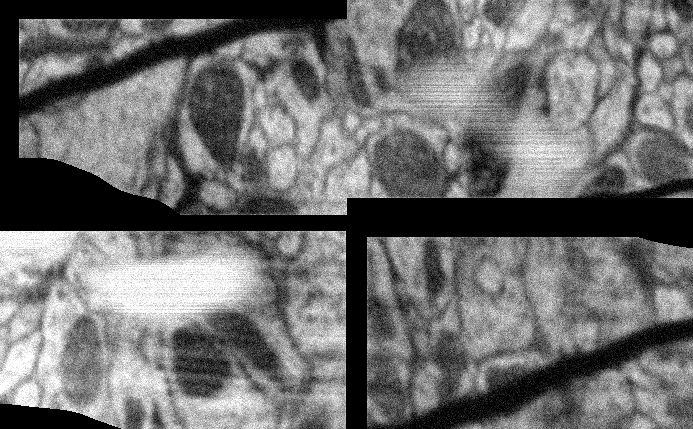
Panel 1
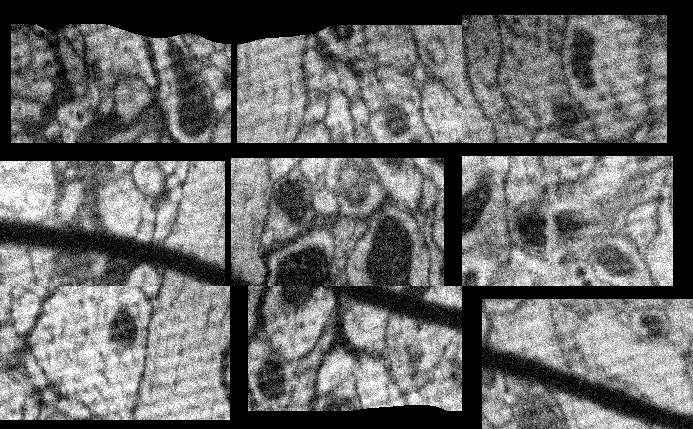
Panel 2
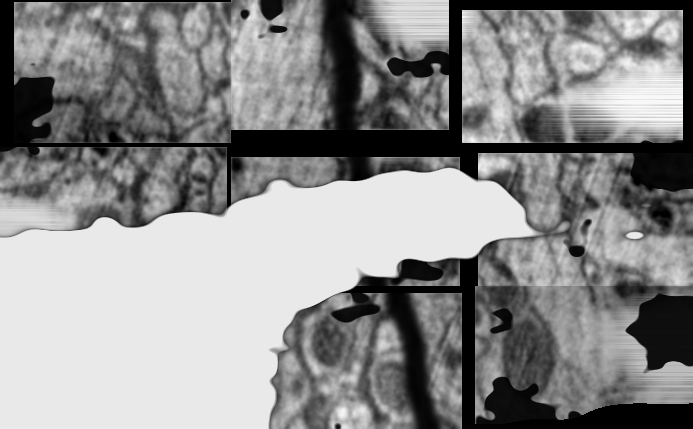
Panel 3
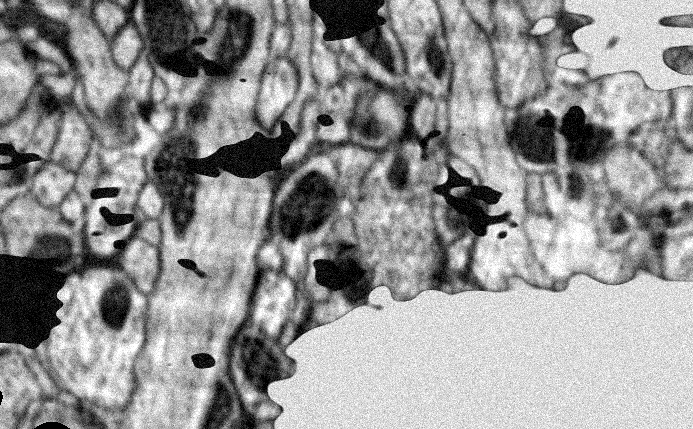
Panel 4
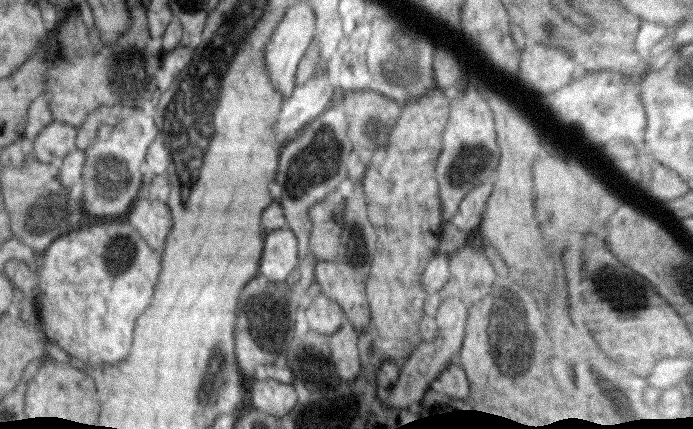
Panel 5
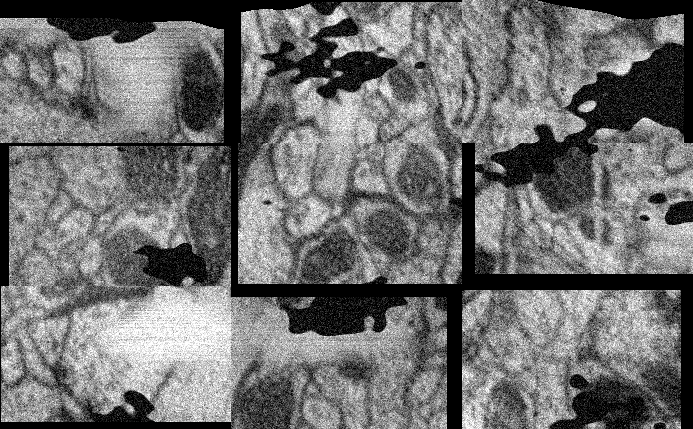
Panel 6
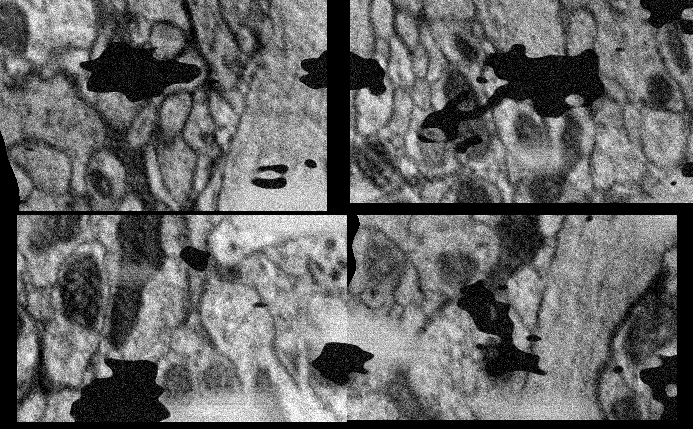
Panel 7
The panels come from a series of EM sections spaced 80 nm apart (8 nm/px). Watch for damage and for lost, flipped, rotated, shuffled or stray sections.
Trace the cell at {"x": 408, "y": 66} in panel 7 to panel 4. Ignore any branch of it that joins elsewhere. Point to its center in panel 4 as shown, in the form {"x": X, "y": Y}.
{"x": 324, "y": 63}

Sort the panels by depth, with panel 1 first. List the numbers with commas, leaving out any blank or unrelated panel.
1, 6, 5, 4, 3, 2, 7

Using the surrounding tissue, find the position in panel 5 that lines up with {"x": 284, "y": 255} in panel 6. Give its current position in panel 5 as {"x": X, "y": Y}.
{"x": 264, "y": 166}

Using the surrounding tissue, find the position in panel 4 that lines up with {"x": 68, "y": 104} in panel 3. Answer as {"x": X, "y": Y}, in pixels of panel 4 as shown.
{"x": 5, "y": 133}

